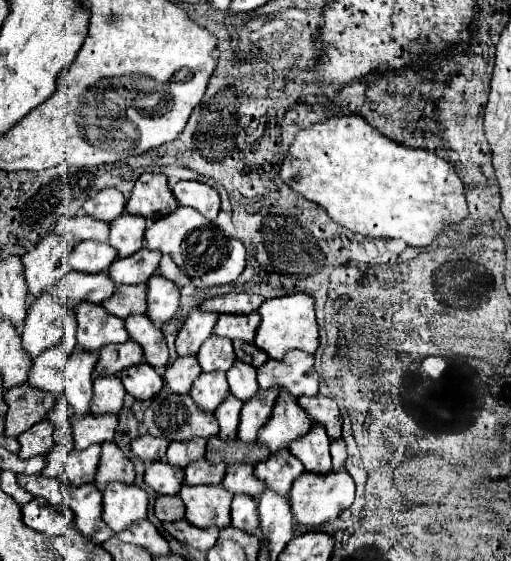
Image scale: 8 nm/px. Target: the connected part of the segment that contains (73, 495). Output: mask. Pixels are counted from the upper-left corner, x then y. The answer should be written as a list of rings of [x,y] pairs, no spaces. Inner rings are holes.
[[[66,482],[60,485],[62,504],[76,514],[76,528],[86,538],[92,538],[96,544],[106,542],[112,536],[112,530],[102,522],[102,494],[90,484],[70,486]]]

